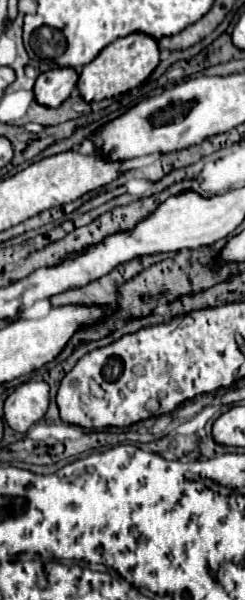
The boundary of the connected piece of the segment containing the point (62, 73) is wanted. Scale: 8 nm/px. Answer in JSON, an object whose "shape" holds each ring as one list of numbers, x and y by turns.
{"shape":[[56,67,40,73,34,85,34,97,40,105,58,107,64,103,78,83,78,73,72,67]]}

